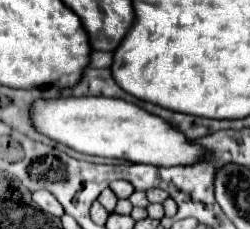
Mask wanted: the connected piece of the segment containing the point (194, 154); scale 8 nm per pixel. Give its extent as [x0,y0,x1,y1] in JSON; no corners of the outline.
[29,96,201,166]

